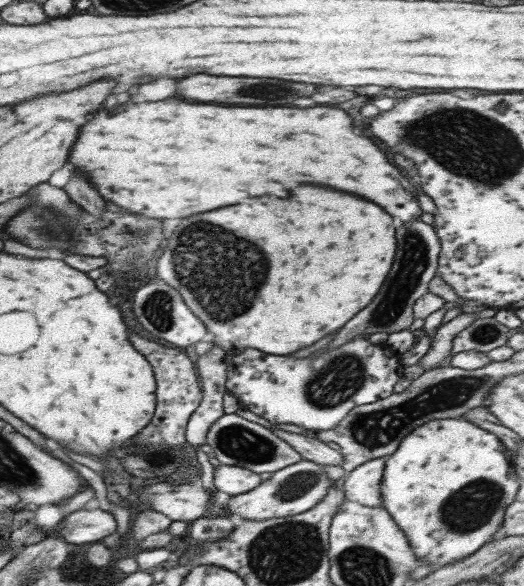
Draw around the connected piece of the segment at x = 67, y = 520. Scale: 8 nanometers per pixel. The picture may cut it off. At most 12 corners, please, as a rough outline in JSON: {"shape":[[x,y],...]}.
{"shape":[[98,508],[72,511],[45,537],[77,548],[114,533],[114,516]]}

